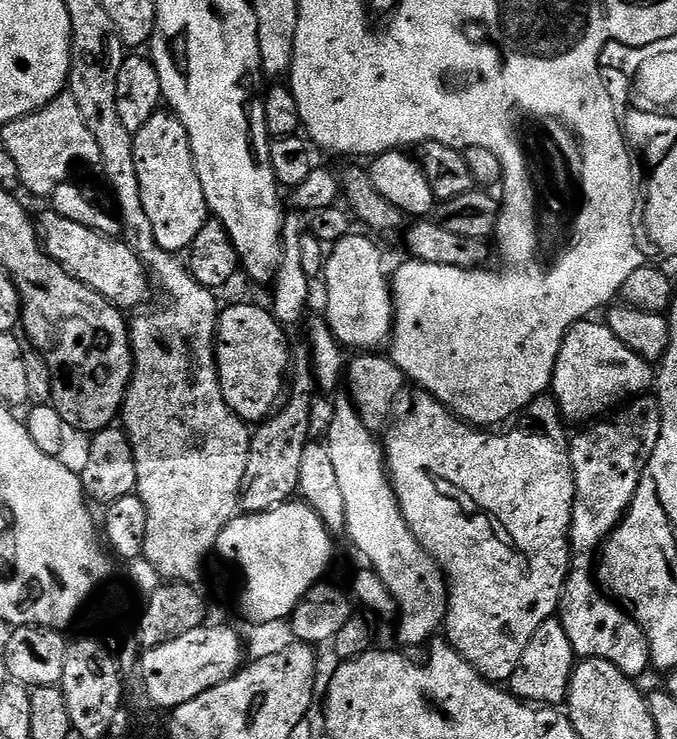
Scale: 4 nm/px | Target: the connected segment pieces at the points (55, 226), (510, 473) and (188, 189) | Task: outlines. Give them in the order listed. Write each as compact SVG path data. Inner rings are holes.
M45 212L45 216L38 220L38 235L45 252L54 258L54 262L58 262L72 276L105 296L121 310L139 309L149 299L150 276L131 243L103 236L101 232L95 232L86 226L78 226L78 222L70 222L70 218L62 218L57 212Z
M545 394L524 409L522 416L528 421L521 428L512 428L505 436L499 436L496 433L499 431L481 430L467 420L461 420L432 396L419 395L413 398L412 409L396 425L393 423L387 429L388 437L383 437L382 447L388 479L392 482L396 501L414 538L432 555L444 574L446 611L442 617L442 628L448 631L448 643L485 680L511 681L521 667L526 646L532 641L542 622L557 615L562 592L570 580L567 576L570 574L570 541L569 536L560 536L560 548L558 552L554 552L554 556L540 552L538 558L548 560L548 568L544 568L548 572L544 572L542 580L544 592L534 592L534 586L530 586L528 592L524 580L516 580L518 574L512 576L514 572L510 570L510 556L520 560L518 566L526 562L526 566L522 568L522 576L528 576L530 558L522 550L518 550L520 546L516 546L516 542L506 542L508 548L504 552L498 552L492 544L488 544L488 540L492 540L488 538L488 534L490 530L494 530L498 536L504 534L494 514L556 514L556 520L562 520L562 530L570 532L576 476L572 472L568 453L570 436L569 433L564 433L566 421L560 415L555 399Z
M161 110L132 137L134 170L138 170L138 186L142 190L142 206L158 246L173 254L189 251L198 238L198 230L210 219L206 194L198 178L196 159L190 146L186 126L171 111Z

